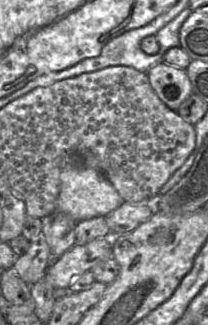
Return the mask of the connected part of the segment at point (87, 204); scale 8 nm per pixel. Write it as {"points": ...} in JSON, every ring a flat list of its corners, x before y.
{"points":[[67,162,60,173,60,191,56,212,69,214,76,222,95,217,106,217,124,203,110,181,98,170]]}

